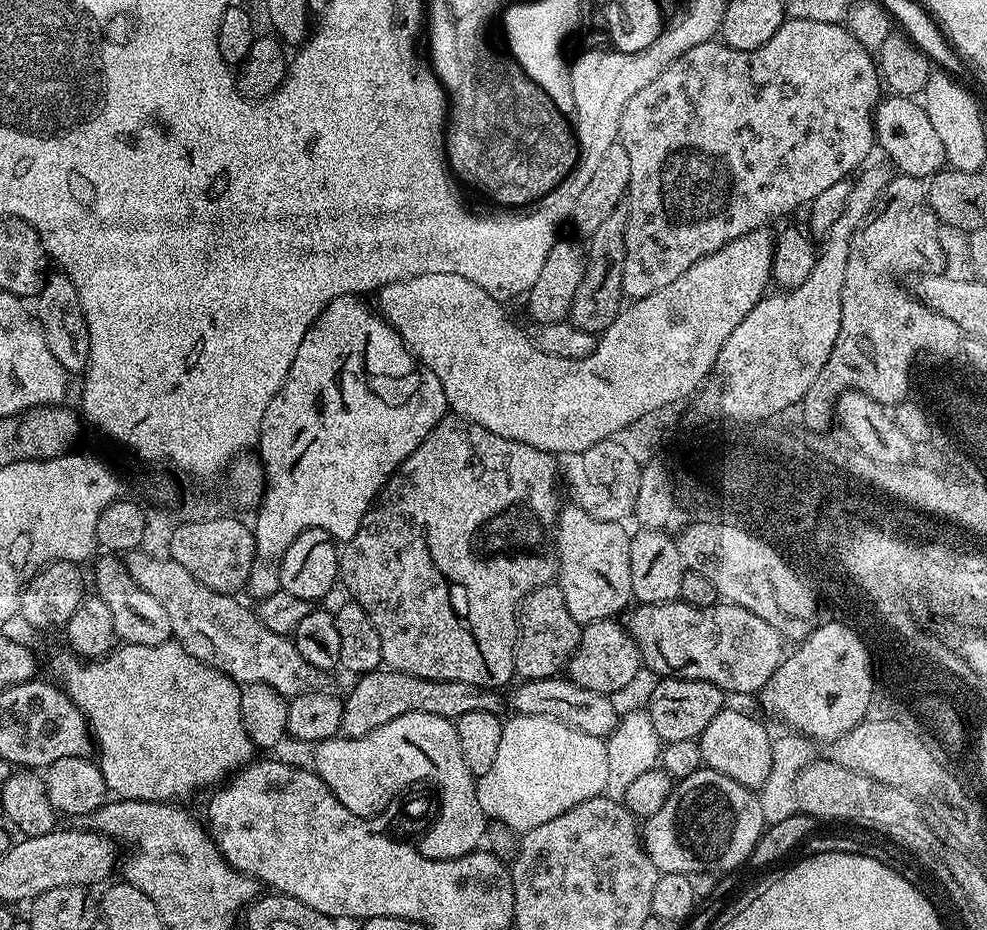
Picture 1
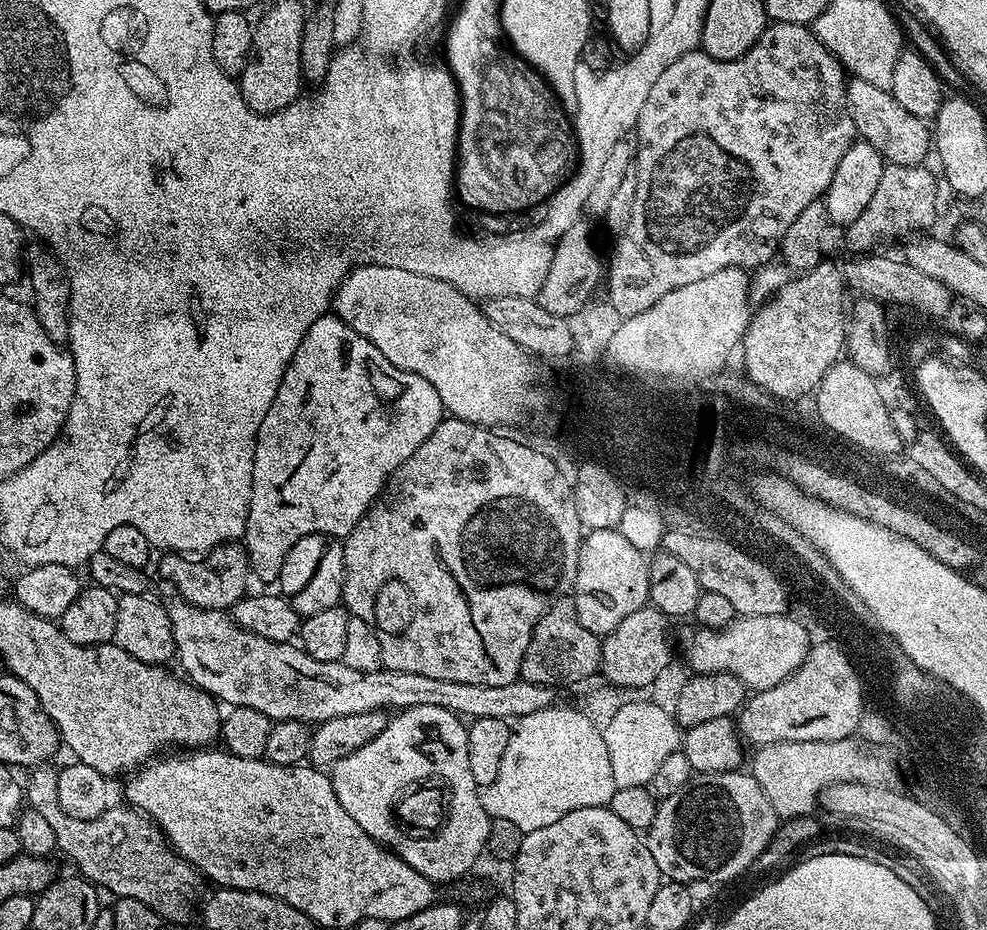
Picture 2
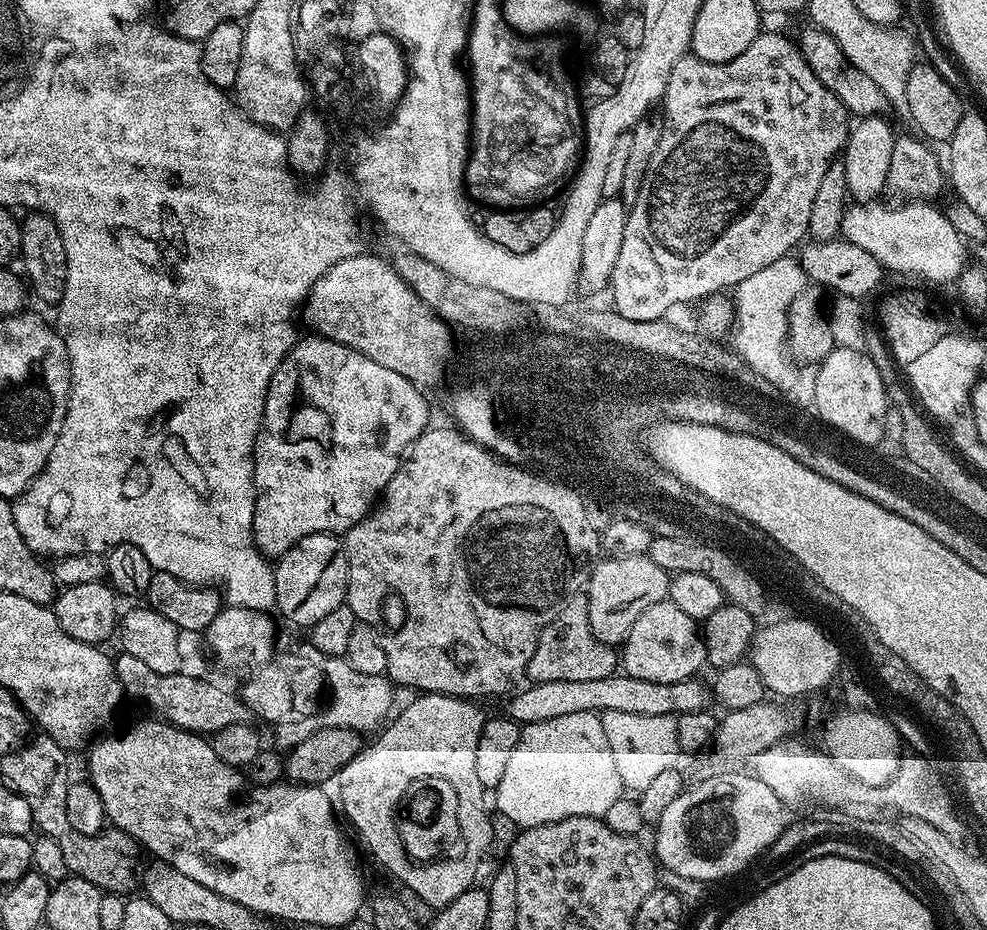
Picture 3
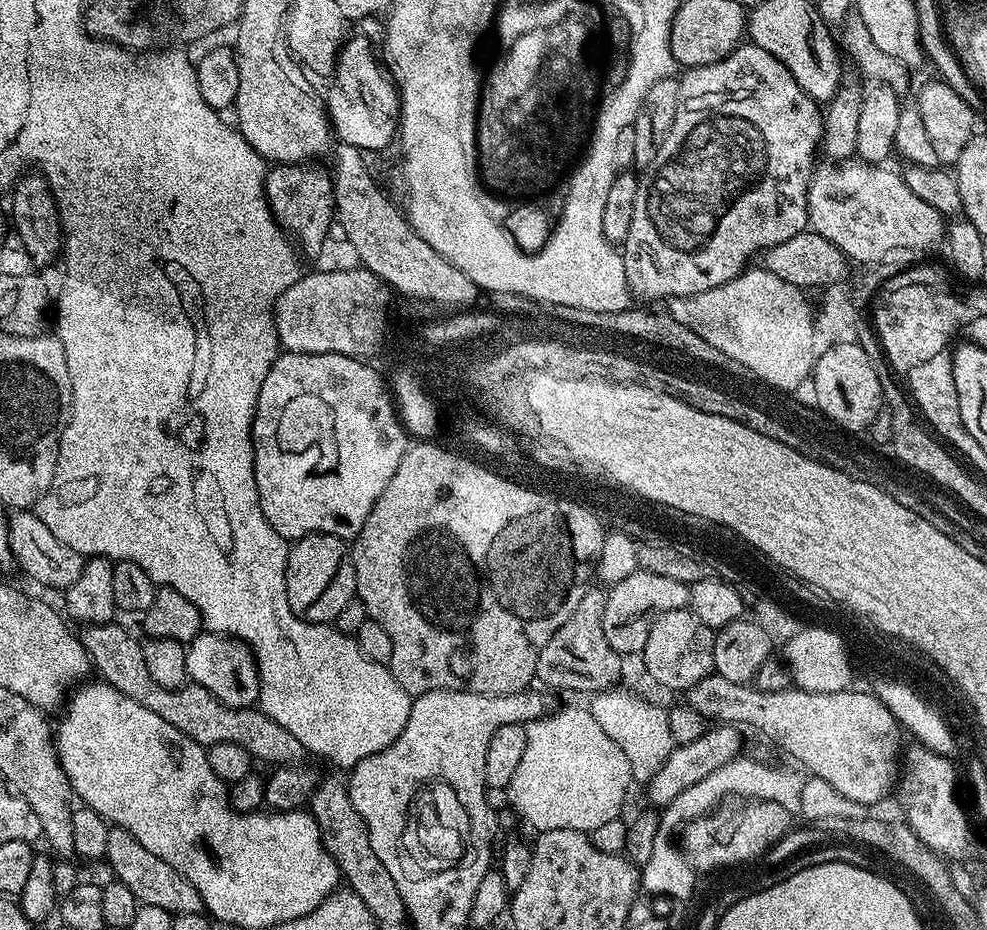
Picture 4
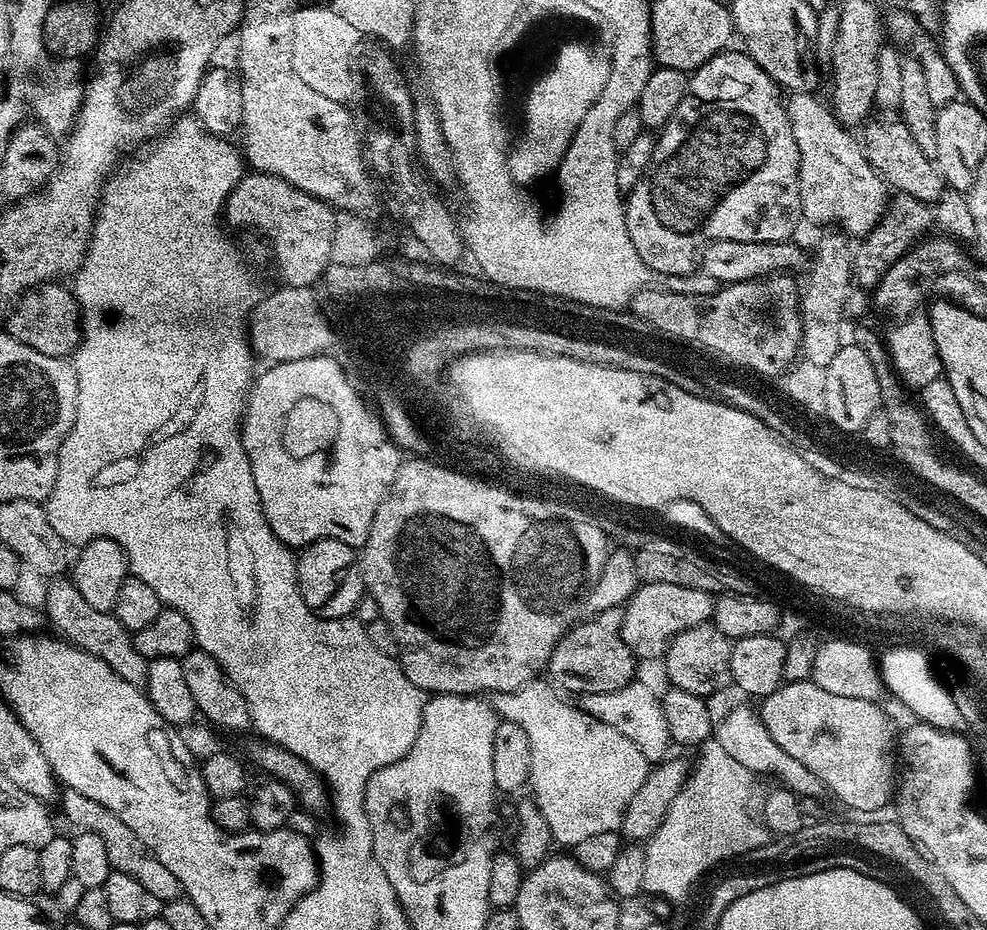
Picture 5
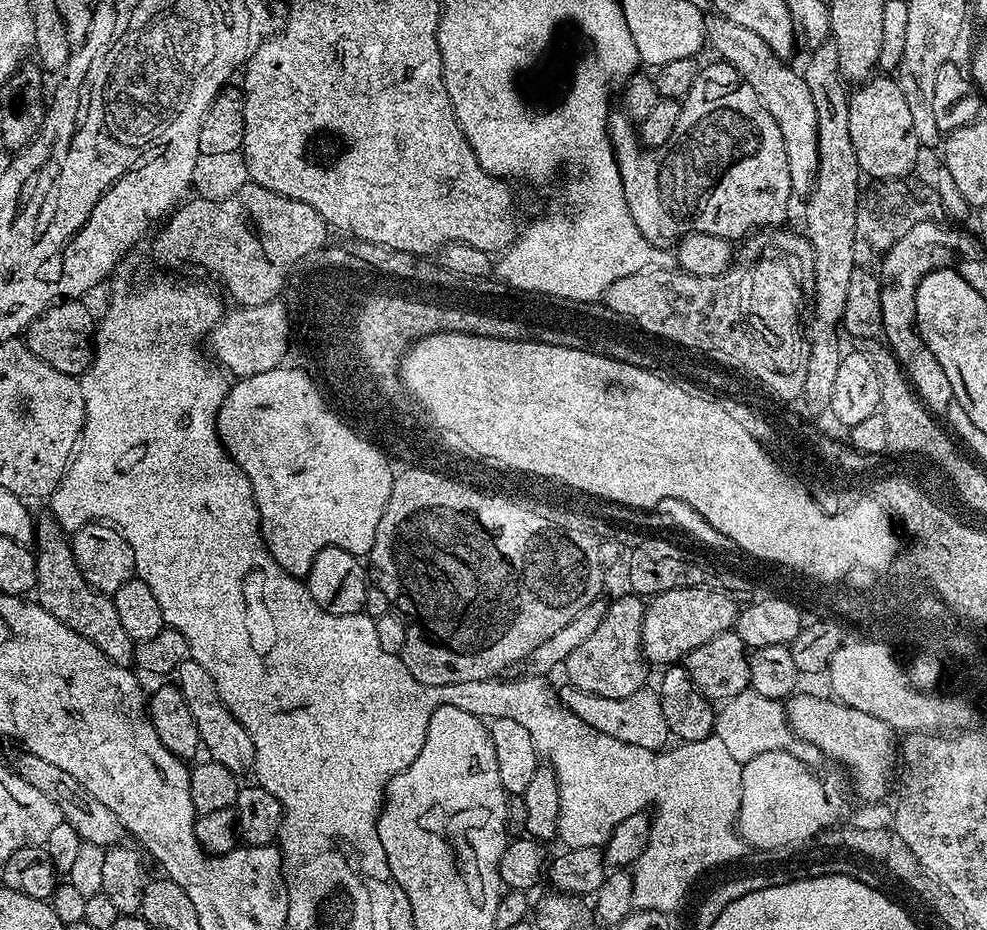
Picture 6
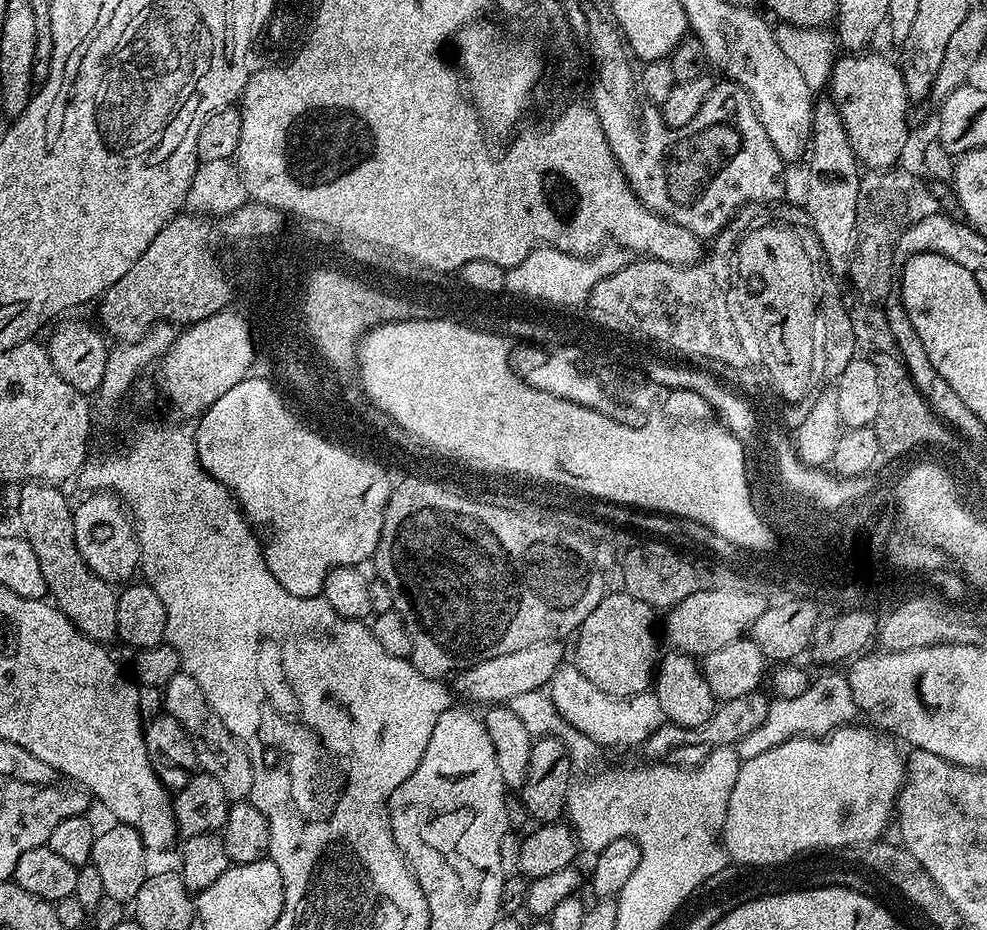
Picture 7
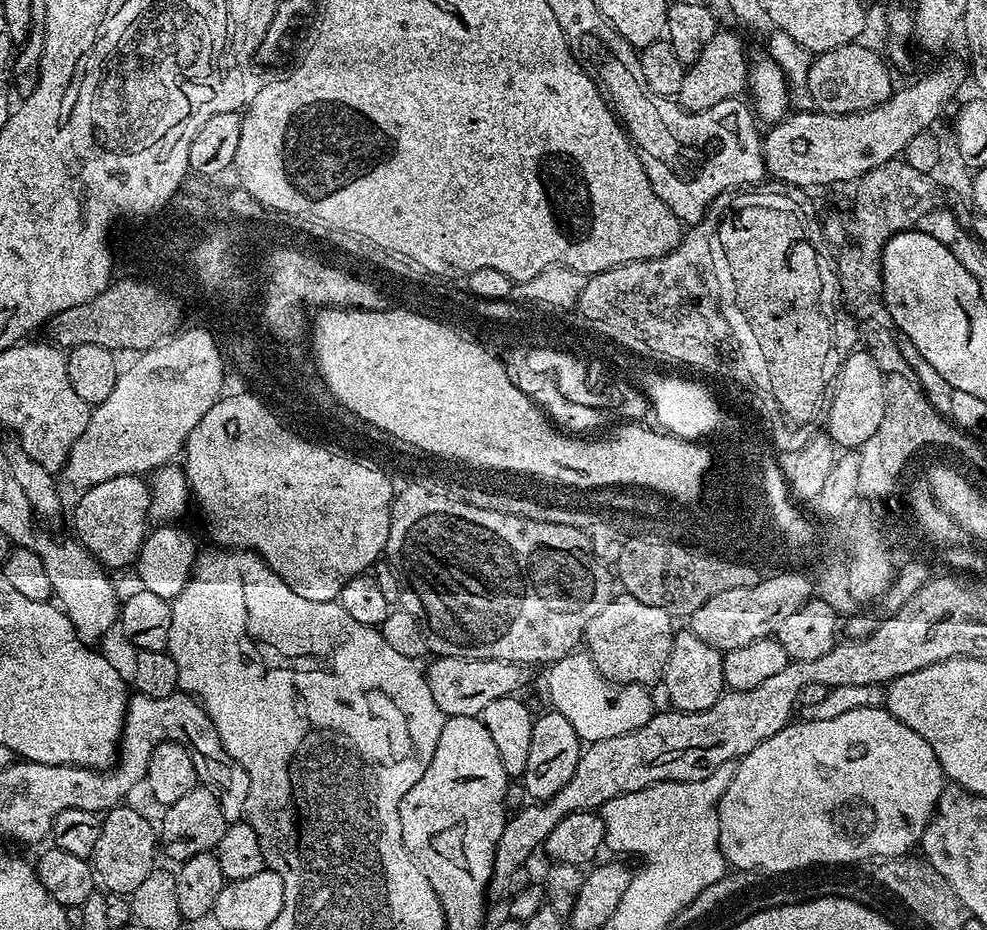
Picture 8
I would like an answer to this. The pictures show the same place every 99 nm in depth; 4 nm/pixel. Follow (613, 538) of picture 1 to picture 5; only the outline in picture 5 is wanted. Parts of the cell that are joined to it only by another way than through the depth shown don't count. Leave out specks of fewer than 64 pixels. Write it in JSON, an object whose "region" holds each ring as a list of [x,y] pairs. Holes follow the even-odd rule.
{"region":[[[670,582],[641,583],[622,608],[622,642],[626,642],[632,655],[641,661],[663,657],[668,643],[682,634],[682,630],[711,621],[713,603],[713,593],[702,589],[674,586]]]}

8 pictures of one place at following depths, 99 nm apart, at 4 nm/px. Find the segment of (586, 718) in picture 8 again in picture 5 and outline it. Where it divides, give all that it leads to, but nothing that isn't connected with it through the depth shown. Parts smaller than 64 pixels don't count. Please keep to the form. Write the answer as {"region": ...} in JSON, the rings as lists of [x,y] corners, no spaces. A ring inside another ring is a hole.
{"region":[[[640,678],[633,679],[631,684],[622,686],[622,690],[609,692],[586,692],[579,697],[578,707],[586,714],[606,722],[606,726],[614,726],[650,762],[659,762],[669,755],[668,748],[673,747],[670,730],[666,730],[666,714],[662,714],[660,696],[648,684],[643,684]]]}

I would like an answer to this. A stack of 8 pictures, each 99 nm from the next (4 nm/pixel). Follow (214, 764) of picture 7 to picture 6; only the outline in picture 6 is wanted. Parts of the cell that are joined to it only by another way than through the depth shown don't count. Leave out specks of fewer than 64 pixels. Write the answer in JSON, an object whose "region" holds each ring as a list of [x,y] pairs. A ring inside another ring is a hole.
{"region":[[[187,659],[182,662],[178,669],[178,683],[186,702],[190,706],[190,714],[194,714],[194,722],[198,722],[198,734],[203,751],[207,753],[211,760],[226,766],[226,770],[243,774],[251,769],[256,762],[254,754],[254,742],[250,742],[250,734],[234,714],[220,701],[218,690],[214,686],[214,678],[198,666],[198,662]]]}

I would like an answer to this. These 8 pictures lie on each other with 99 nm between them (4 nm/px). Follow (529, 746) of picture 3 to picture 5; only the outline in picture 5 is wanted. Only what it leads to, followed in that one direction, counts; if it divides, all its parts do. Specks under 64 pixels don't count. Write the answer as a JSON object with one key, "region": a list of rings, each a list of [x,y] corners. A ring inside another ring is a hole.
{"region":[[[537,678],[526,682],[518,690],[491,693],[490,703],[501,720],[509,720],[526,730],[532,751],[532,765],[528,775],[528,784],[532,788],[531,799],[536,801],[538,810],[542,810],[542,818],[546,818],[550,826],[553,841],[557,845],[575,846],[593,834],[619,829],[626,806],[630,806],[630,798],[634,798],[638,786],[646,782],[650,761],[644,757],[642,750],[638,750],[638,746],[634,746],[634,742],[630,742],[630,738],[614,730],[614,726],[606,726],[606,722],[586,714],[573,701],[571,704],[563,698],[568,699],[547,679]]]}

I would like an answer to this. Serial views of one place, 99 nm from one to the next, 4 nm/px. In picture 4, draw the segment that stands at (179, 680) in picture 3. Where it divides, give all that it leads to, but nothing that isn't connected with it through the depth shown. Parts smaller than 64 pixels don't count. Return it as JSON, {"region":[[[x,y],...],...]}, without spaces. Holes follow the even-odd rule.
{"region":[[[120,622],[89,624],[83,631],[79,633],[80,641],[91,667],[100,671],[99,679],[114,686],[114,690],[126,694],[126,698],[134,698],[138,706],[146,706],[146,710],[158,714],[162,722],[170,722],[174,730],[182,730],[182,734],[186,734],[194,742],[205,746],[218,742],[234,742],[257,761],[265,760],[268,766],[296,766],[303,761],[300,759],[305,759],[302,742],[298,742],[298,738],[294,738],[290,730],[278,726],[278,722],[271,720],[259,707],[231,708],[218,702],[218,698],[214,698],[210,690],[191,682],[182,688],[158,686],[158,682],[150,678],[150,670],[146,670],[141,641],[128,640],[128,632]]]}

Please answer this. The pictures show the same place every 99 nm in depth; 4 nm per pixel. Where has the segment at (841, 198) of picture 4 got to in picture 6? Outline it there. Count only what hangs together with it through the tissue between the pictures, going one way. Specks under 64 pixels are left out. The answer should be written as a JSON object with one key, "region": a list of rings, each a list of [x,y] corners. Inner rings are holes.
{"region":[[[723,18],[709,23],[706,28],[707,43],[717,52],[723,63],[734,66],[738,74],[758,94],[764,109],[778,122],[778,130],[782,130],[782,138],[786,142],[786,162],[790,162],[790,182],[793,193],[797,197],[807,197],[816,182],[818,170],[818,138],[816,137],[816,115],[814,114],[814,98],[810,98],[810,89],[806,87],[803,75],[791,67],[791,63],[780,60],[754,34],[754,30],[746,30],[746,26],[738,26],[738,22],[730,22]]]}

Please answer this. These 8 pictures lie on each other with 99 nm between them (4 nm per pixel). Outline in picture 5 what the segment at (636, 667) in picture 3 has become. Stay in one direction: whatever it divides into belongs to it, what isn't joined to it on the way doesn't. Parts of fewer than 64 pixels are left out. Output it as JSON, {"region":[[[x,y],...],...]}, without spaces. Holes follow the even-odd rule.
{"region":[[[711,622],[682,630],[682,634],[678,634],[668,643],[668,649],[662,657],[664,672],[668,675],[667,683],[678,690],[686,690],[689,694],[712,698],[715,692],[732,684],[732,645],[733,641]]]}

